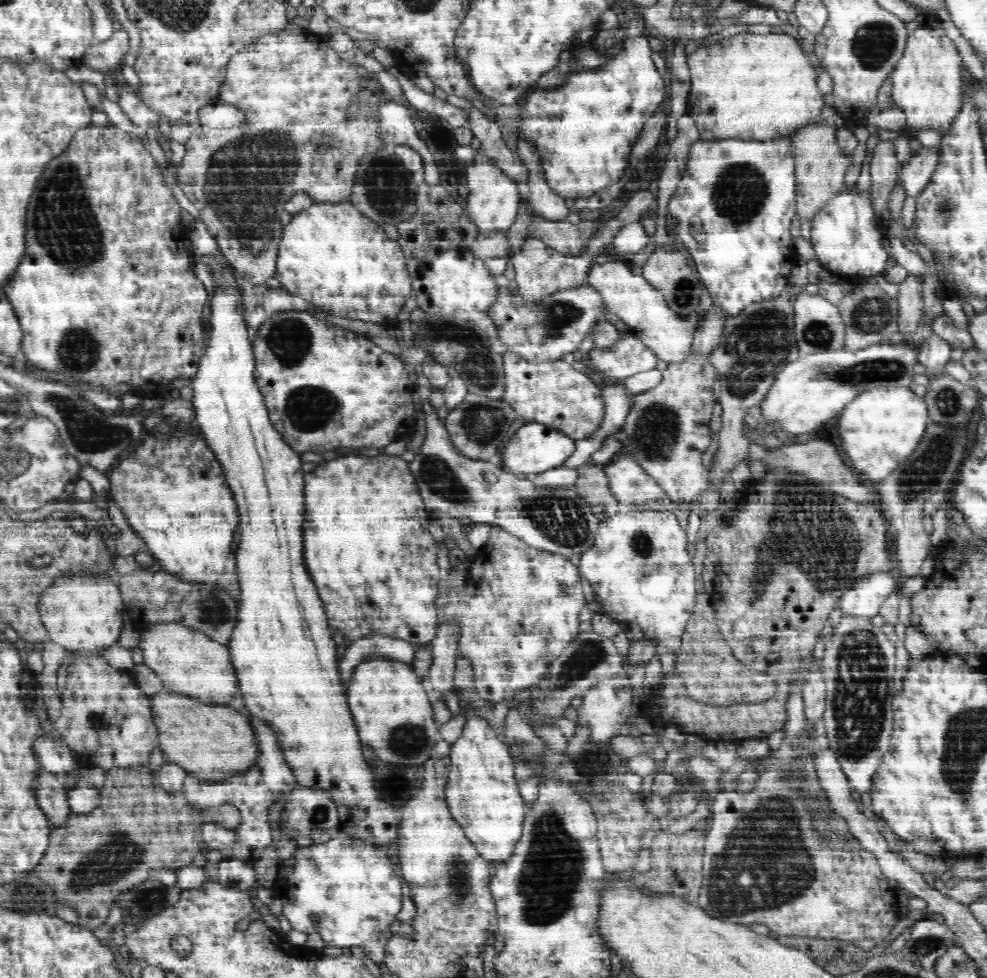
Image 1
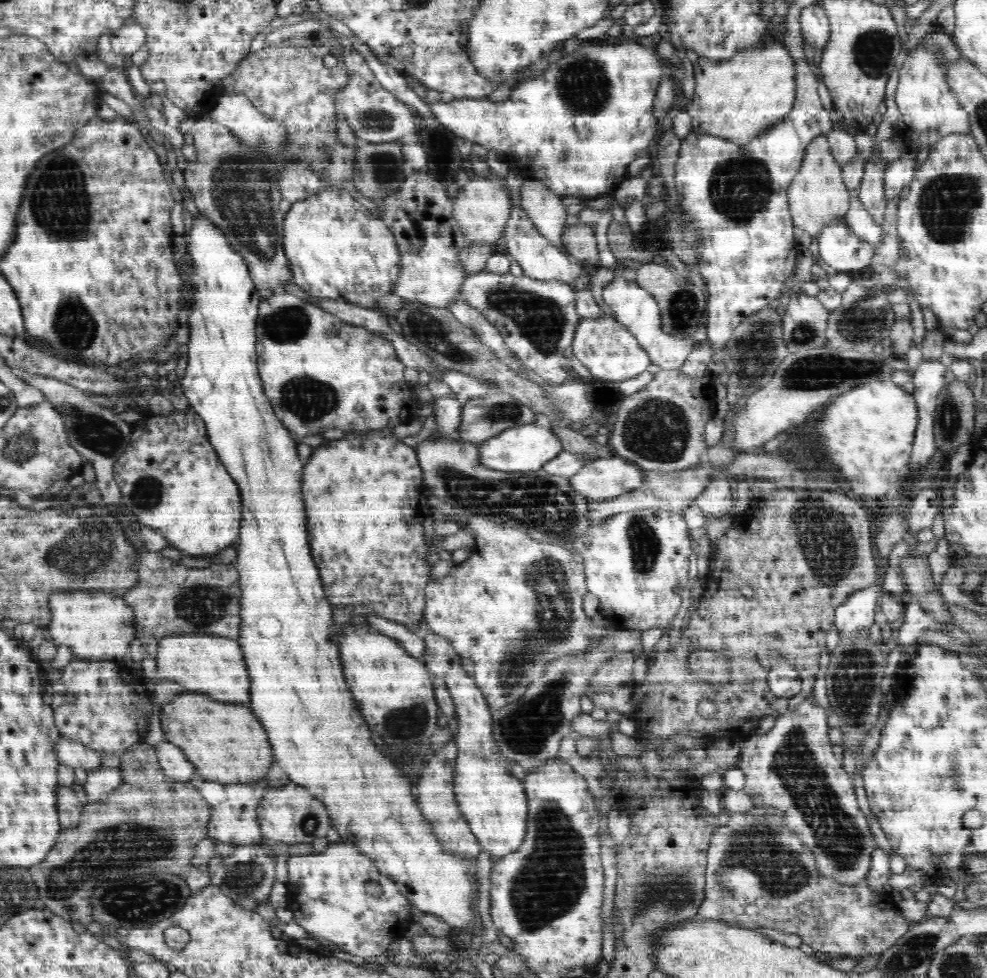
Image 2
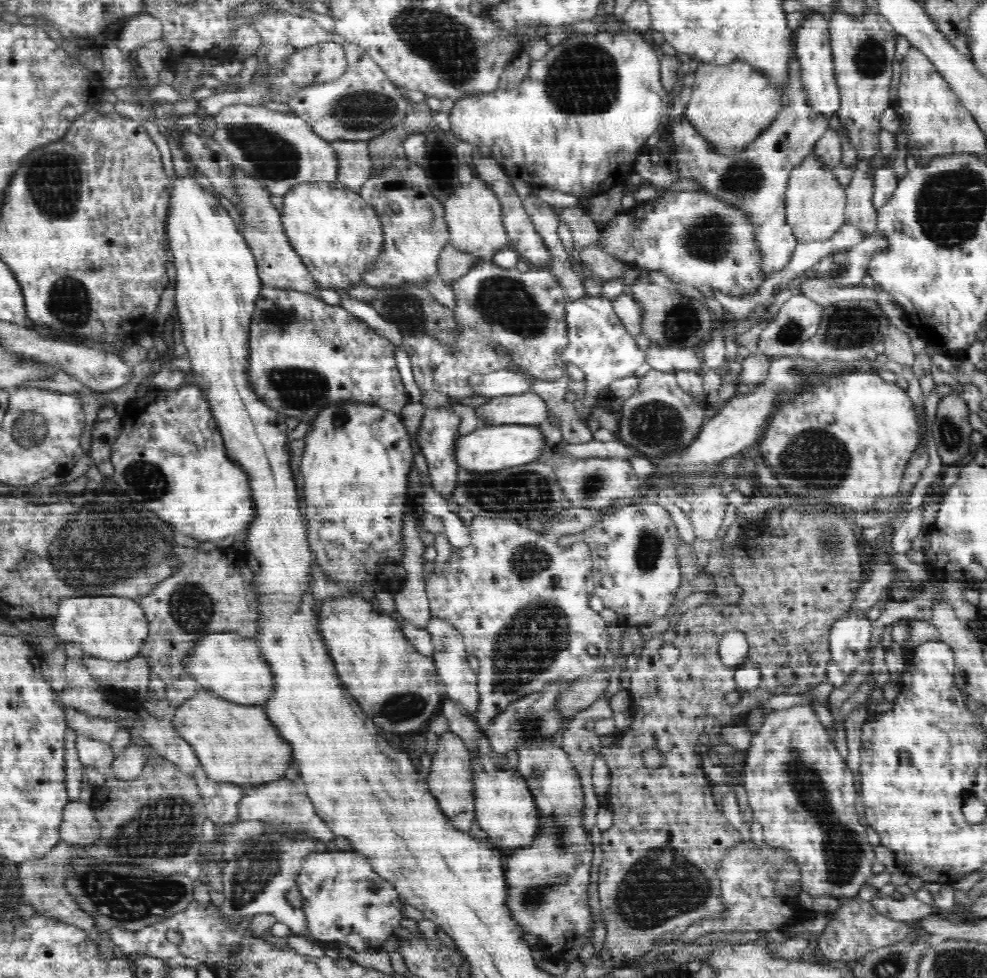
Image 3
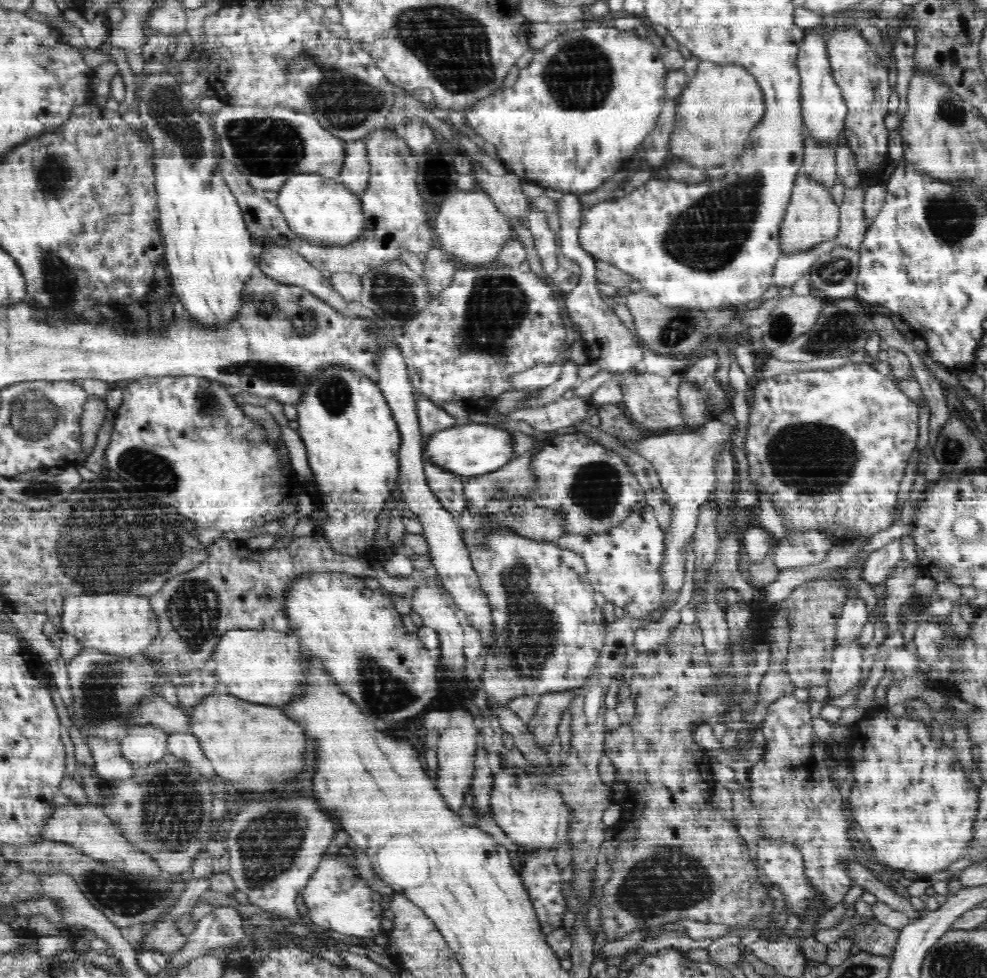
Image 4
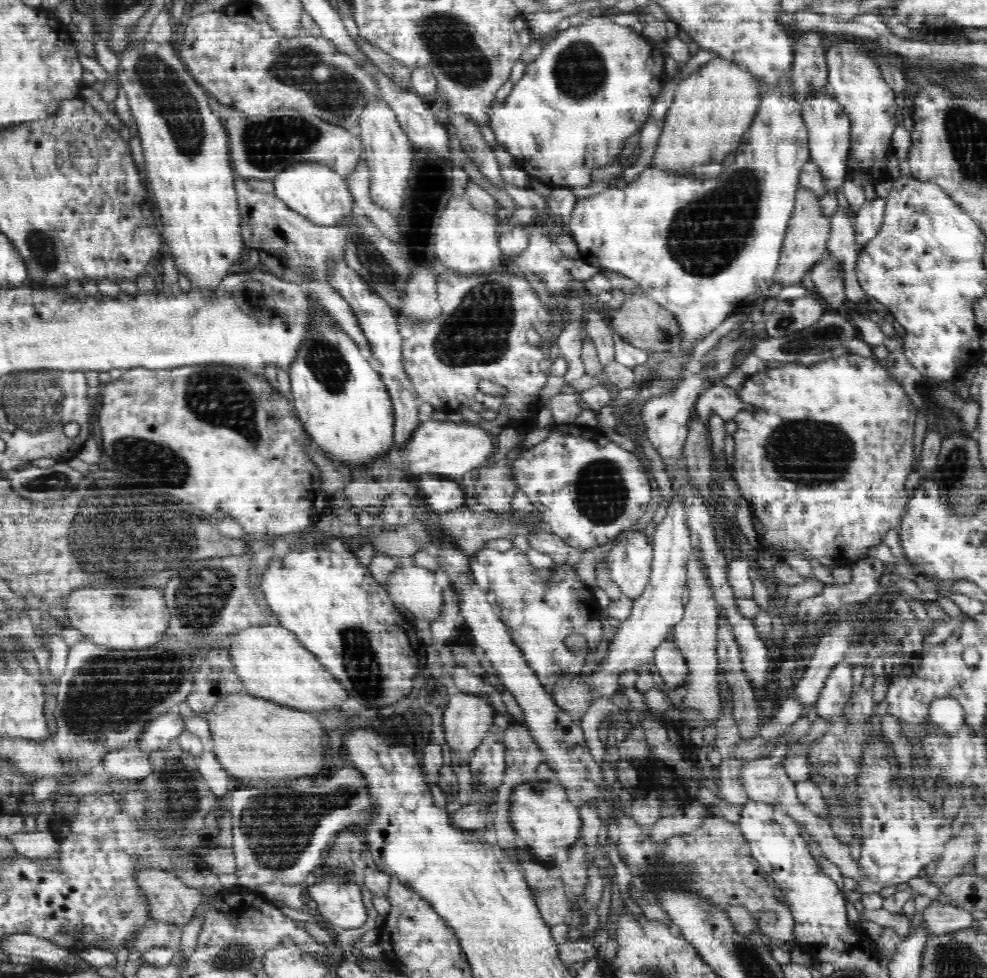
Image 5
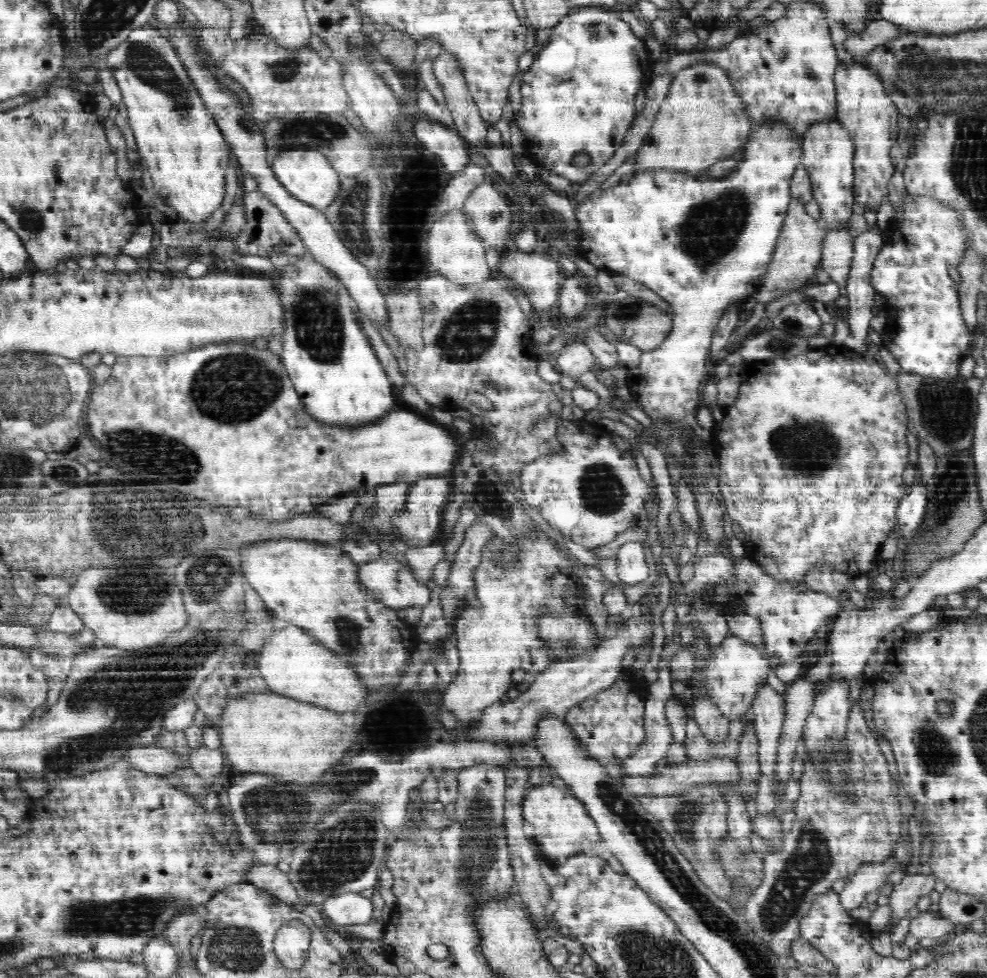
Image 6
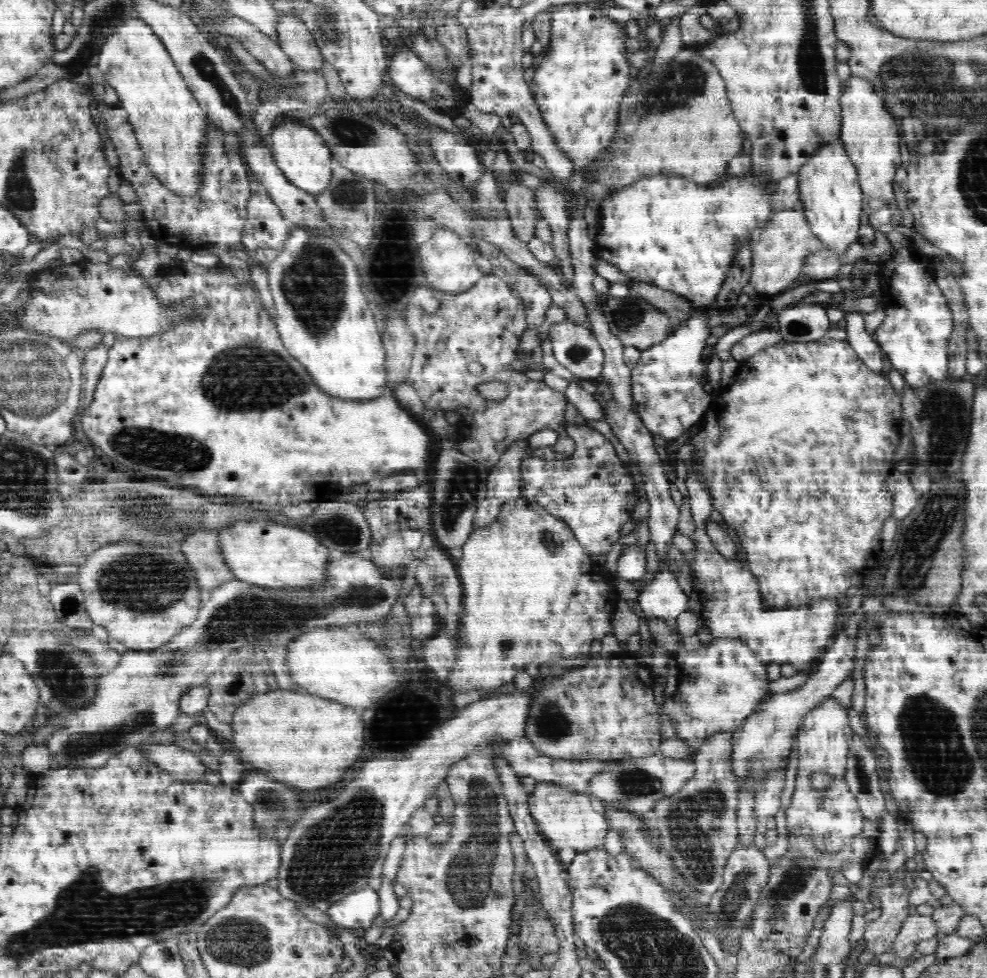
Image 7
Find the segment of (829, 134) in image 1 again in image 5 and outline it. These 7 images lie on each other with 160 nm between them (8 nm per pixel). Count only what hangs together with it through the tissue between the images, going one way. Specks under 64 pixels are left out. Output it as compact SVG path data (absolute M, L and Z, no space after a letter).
M799 187L795 194L795 206L783 240L779 265L774 274L774 283L780 285L800 282L806 272L810 272L812 266L822 261L828 254L827 242L829 238L829 218L822 213L818 196L804 187Z

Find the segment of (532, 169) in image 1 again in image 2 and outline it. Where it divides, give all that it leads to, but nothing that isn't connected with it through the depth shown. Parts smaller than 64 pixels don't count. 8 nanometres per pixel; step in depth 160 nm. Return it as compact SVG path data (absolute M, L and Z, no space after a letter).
M526 178L522 183L520 207L528 213L538 232L567 254L561 241L563 228L567 225L566 201L550 191L542 181Z

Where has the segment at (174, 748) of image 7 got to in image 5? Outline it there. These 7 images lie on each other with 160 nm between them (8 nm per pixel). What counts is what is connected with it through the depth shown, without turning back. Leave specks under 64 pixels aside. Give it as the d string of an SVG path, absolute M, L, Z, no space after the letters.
M138 746L116 749L103 758L104 768L116 778L143 779L152 774L149 754L140 751Z

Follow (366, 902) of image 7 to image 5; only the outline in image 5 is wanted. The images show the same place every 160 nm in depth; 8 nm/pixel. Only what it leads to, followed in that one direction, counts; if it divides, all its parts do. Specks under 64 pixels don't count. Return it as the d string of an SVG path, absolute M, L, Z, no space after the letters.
M324 878L311 889L305 889L304 894L306 899L316 901L317 911L334 925L334 929L361 928L368 920L368 910L357 883L342 885Z

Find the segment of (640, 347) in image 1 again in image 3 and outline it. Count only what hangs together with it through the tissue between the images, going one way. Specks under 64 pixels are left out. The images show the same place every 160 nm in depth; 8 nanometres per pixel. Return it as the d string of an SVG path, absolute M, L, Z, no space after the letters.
M587 294L580 300L568 300L566 303L566 323L568 326L569 344L567 348L560 352L560 357L564 362L576 364L584 372L587 383L585 404L594 407L596 400L605 400L605 391L612 382L635 374L636 370L646 360L645 352L637 346L635 338L626 331L626 327L618 319L611 300L604 296L594 297Z

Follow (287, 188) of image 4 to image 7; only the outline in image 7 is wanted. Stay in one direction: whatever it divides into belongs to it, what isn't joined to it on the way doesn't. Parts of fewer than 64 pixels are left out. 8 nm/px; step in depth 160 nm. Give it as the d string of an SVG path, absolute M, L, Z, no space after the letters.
M284 117L273 127L269 137L273 160L294 186L315 196L322 194L328 188L332 180L332 168L330 167L332 155L314 127L307 126L301 120Z

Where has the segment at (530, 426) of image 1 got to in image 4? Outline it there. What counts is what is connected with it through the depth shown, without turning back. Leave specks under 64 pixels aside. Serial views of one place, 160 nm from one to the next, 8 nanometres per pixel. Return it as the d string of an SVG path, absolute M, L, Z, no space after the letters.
M481 420L459 421L456 426L437 431L431 436L424 457L461 478L480 476L494 472L515 459L515 441L506 429L488 425Z

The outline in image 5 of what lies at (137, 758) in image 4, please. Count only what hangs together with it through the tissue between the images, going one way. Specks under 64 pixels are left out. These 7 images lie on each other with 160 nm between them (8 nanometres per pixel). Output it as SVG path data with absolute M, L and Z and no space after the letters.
M175 710L151 721L138 740L142 750L144 752L164 750L174 738L179 738L180 733L184 731L182 717L184 716Z

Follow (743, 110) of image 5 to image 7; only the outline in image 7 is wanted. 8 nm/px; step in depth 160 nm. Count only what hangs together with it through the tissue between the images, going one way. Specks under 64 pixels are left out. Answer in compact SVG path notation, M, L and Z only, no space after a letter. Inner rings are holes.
M688 48L678 50L673 56L670 68L658 78L658 84L652 82L644 88L646 98L640 100L640 80L632 80L621 96L618 109L616 131L613 132L612 142L602 150L602 158L598 160L604 164L598 182L616 188L626 188L642 177L654 177L661 174L676 174L696 184L708 184L726 176L726 164L732 156L742 152L743 130L740 128L736 116L733 114L730 99L727 97L725 80L711 59L705 59L702 54ZM640 108L648 114L640 118Z

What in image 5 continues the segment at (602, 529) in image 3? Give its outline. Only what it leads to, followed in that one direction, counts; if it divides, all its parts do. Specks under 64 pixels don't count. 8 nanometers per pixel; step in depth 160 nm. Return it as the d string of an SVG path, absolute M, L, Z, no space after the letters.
M626 529L616 544L599 557L607 562L610 578L620 587L621 595L636 601L648 586L653 561L653 546L644 531Z

